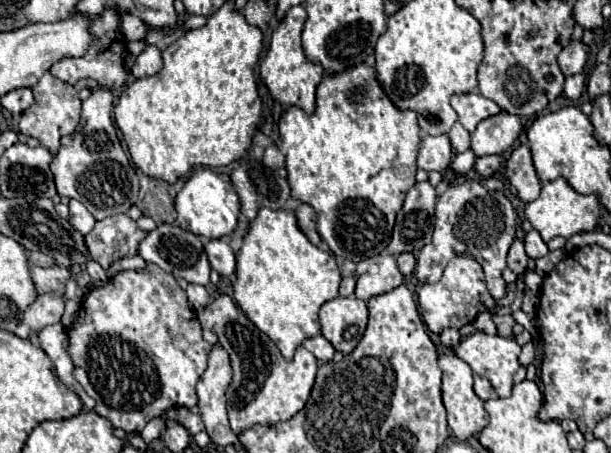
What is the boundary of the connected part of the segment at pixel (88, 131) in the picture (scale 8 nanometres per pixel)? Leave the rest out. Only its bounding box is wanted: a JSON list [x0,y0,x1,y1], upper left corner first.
[51,87,139,221]

